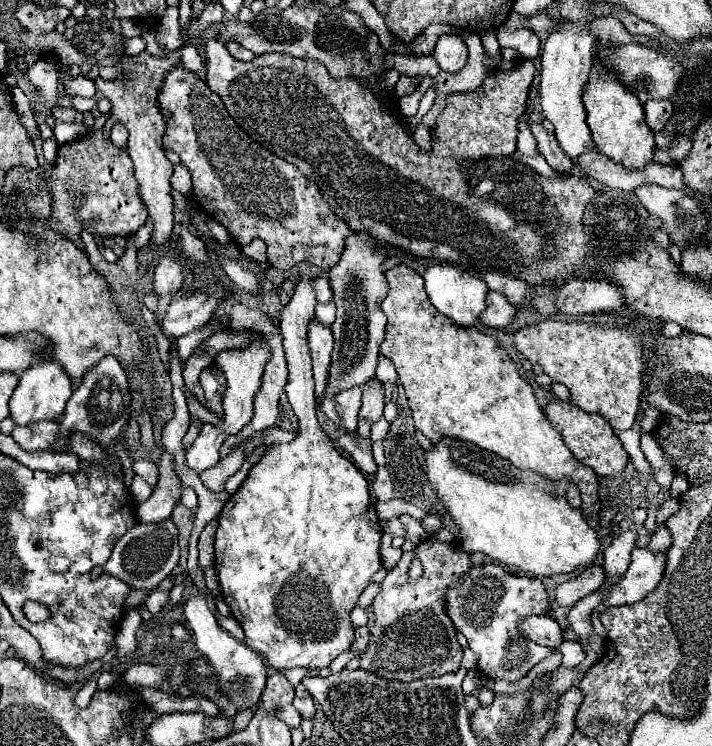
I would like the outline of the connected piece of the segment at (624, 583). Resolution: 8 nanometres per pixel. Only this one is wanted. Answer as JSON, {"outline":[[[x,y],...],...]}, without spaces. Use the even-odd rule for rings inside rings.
{"outline":[[[636,547],[626,575],[610,589],[604,599],[606,605],[632,605],[652,593],[664,575],[666,555],[654,553],[648,547]]]}

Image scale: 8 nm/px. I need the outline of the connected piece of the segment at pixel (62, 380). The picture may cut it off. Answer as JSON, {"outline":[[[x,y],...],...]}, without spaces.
{"outline":[[[38,361],[38,365],[32,365],[22,373],[20,383],[14,389],[14,395],[10,397],[10,419],[16,425],[24,427],[34,425],[38,421],[56,421],[62,415],[62,409],[66,407],[70,393],[72,381],[64,373],[64,369],[54,361]]]}

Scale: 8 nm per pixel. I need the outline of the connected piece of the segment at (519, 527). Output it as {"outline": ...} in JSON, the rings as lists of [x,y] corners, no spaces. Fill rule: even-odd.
{"outline":[[[444,437],[440,439],[432,451],[426,455],[428,479],[438,499],[450,511],[454,523],[460,525],[462,549],[466,553],[484,553],[502,565],[522,569],[522,573],[536,577],[554,577],[562,573],[574,573],[576,569],[590,565],[600,549],[598,533],[588,519],[584,519],[582,509],[574,509],[568,505],[566,491],[570,481],[552,481],[534,471],[520,471],[510,461],[498,457],[496,453],[484,451],[474,443],[466,443],[460,439]]]}

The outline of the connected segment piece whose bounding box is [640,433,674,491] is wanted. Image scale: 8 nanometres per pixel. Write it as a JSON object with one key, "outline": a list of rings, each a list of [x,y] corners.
{"outline":[[[651,433],[642,434],[640,438],[640,448],[654,471],[654,481],[658,485],[669,491],[674,479],[674,467],[667,459],[662,448],[656,442]]]}

